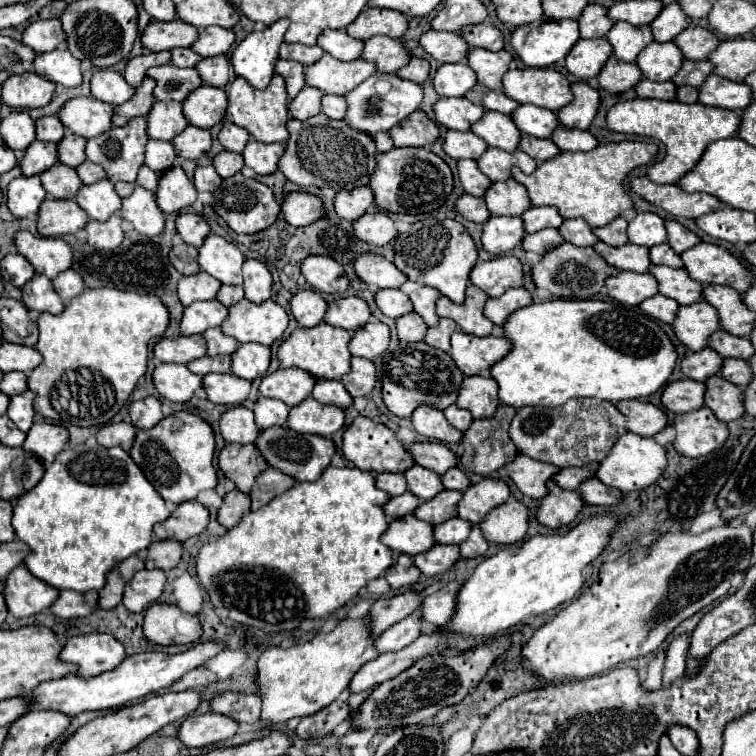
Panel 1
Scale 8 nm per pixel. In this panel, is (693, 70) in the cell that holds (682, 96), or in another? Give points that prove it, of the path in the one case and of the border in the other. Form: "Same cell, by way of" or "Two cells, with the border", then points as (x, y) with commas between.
Two cells, with the border (677, 88), (681, 86), (692, 86), (698, 88)

